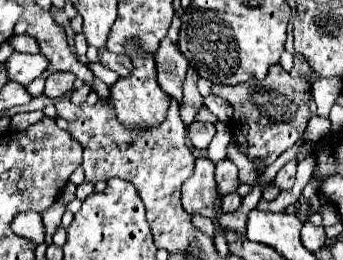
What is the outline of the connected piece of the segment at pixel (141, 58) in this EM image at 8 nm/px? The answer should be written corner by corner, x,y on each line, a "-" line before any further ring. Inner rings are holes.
127,42
125,54
131,58
133,70
131,70
131,74
127,78
119,78
111,86
111,98
113,98
113,106
115,106
115,112
117,112
117,118
119,118
119,122
129,124
133,128
157,126
157,124
161,124
165,120
171,98
167,94
163,94
163,90
155,82
155,60
153,60
153,54
143,52
137,42

